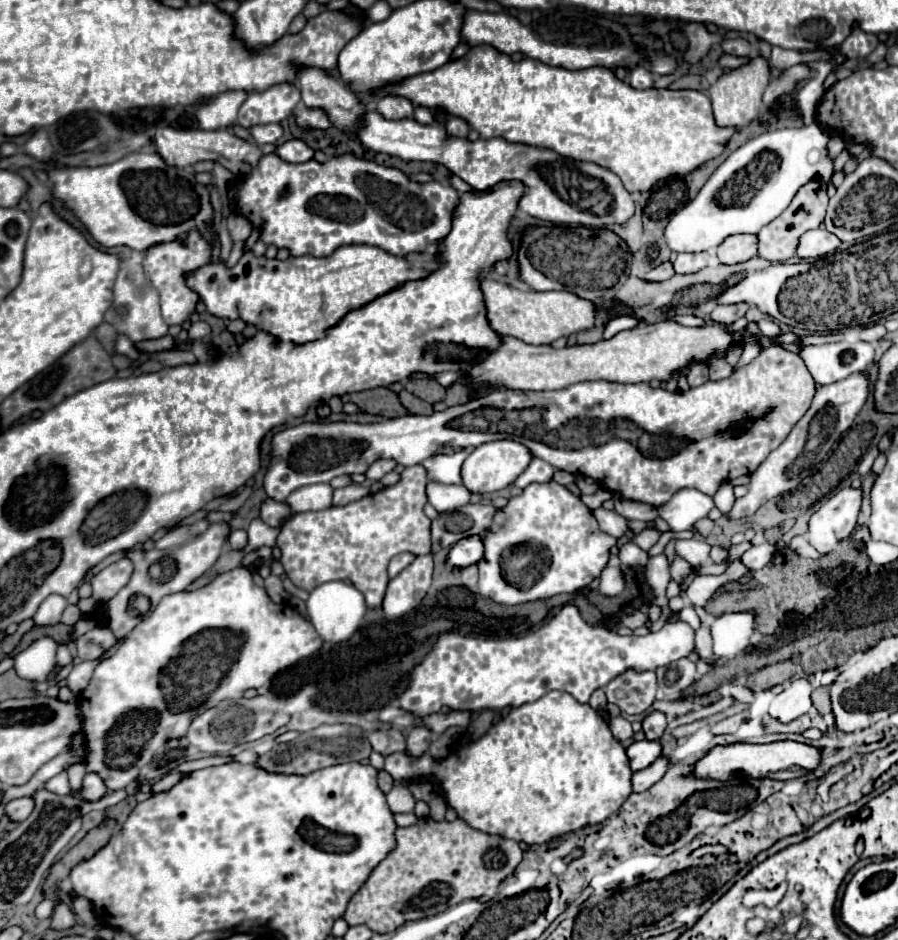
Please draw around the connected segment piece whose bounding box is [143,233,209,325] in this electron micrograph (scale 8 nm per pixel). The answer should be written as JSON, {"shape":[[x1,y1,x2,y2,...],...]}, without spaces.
{"shape":[[189,233,187,245,173,241,173,243,155,245,145,253,143,269,161,295,161,313,163,313,163,319,167,325,181,325,195,311,197,293,193,293,189,287,185,287,183,273,195,271,197,267,201,267,207,261,209,261,209,245,203,241,203,237,199,233]]}

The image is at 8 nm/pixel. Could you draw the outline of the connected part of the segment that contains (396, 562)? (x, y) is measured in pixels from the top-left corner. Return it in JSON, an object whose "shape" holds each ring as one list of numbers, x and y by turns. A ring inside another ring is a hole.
{"shape":[[399,553,399,555,395,555,395,557,391,559,391,563,389,563,389,577,399,575,399,573,403,571,403,567,407,567,413,559,415,559,413,553]]}

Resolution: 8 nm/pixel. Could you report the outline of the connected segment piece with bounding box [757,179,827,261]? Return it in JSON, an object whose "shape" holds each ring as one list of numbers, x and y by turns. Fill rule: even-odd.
{"shape":[[813,179,797,191,791,205,777,219,773,219,769,225,765,225,757,233,757,237,759,237,759,255,763,259,769,259,769,261,787,261,787,259,791,259,795,255,797,239,805,231,817,229,823,223,825,209,827,209,827,185,819,179]]}

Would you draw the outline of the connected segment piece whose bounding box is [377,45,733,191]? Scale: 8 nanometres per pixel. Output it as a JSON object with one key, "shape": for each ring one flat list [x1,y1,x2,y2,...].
{"shape":[[489,45,469,49,469,53,457,61,449,61,443,67,405,79,399,85,389,85,377,95,403,95,415,105,441,107,455,117,463,117,483,139,503,137,505,141,519,141,525,145,539,145,555,149,563,157,577,161,593,161,611,169,623,181,627,191,649,191,657,181,671,175,687,175,705,161,717,157,727,145,733,129,717,127,711,101,701,91,669,91,669,89,633,89,619,81,609,69,595,67,579,73,567,69,555,69,535,59,511,61]]}

